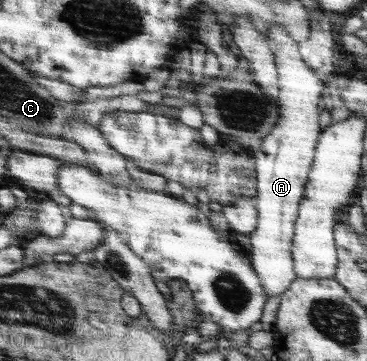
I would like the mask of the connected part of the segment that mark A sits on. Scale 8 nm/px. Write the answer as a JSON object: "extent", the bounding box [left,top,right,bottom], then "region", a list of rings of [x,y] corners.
{"extent":[248,24,329,300],"region":[[[272,24],[267,29],[267,35],[276,44],[274,54],[279,77],[279,121],[254,155],[258,181],[255,195],[258,224],[248,236],[252,244],[249,255],[252,269],[258,275],[260,287],[268,300],[281,296],[297,279],[292,261],[292,238],[295,237],[300,204],[306,196],[312,164],[315,163],[316,148],[324,131],[324,125],[320,125],[320,117],[324,117],[320,101],[324,101],[324,89],[329,90],[329,87],[326,87],[325,79],[318,79],[314,69],[303,62],[298,42],[284,26]]]}

